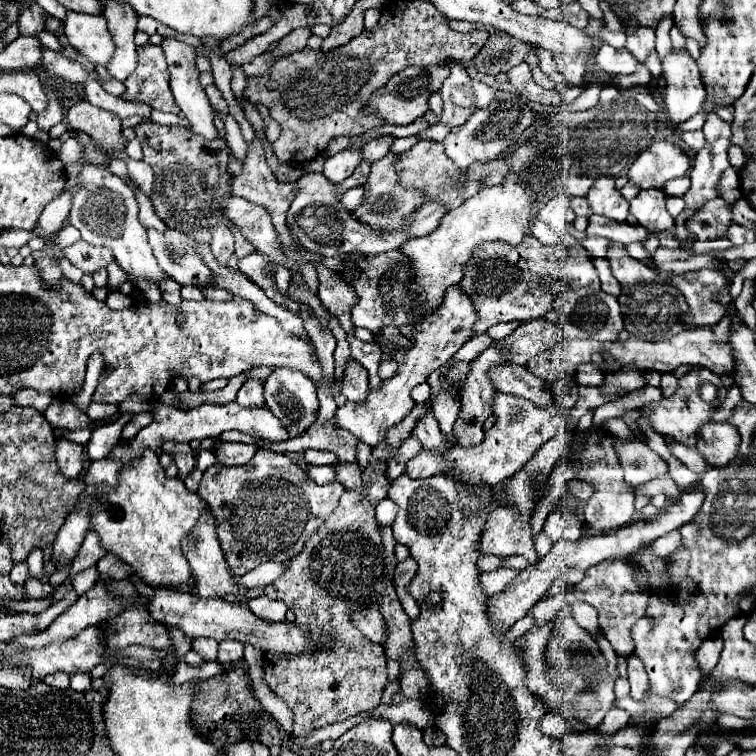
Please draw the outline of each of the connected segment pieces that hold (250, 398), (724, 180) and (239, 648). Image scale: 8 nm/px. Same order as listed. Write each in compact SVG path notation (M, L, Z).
M252 378L248 380L240 392L238 392L238 398L236 402L240 406L246 406L246 408L256 408L256 406L264 406L264 394L262 394L262 382L258 378Z
M730 166L728 170L724 170L722 178L718 180L718 198L722 198L726 206L732 206L740 196L742 196L740 176L738 176L738 170Z
M224 640L224 642L220 642L218 662L220 662L222 666L234 666L236 662L242 660L242 654L244 654L244 644L242 644L242 642Z

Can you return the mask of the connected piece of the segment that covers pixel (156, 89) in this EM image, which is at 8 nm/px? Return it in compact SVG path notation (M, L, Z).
M144 44L136 48L138 52L138 66L130 78L124 80L124 94L122 100L140 100L150 104L154 110L180 114L176 100L172 98L168 80L168 66L162 52L162 46Z

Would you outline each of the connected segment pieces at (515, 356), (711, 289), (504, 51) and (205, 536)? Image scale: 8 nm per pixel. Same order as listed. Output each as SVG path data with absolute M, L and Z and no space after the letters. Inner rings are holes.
M528 320L522 322L510 336L496 340L494 346L504 350L504 358L512 364L524 366L530 358L540 354L540 350L552 350L564 340L560 326L546 320Z
M698 270L686 276L674 276L668 280L670 286L678 288L688 304L688 312L680 318L684 320L684 328L712 328L720 322L724 310L712 302L712 294L724 286L724 276L716 270Z
M496 32L488 38L486 46L480 50L476 60L476 70L496 76L498 72L508 72L512 66L524 62L526 54L532 50L528 42L514 40L510 34Z
M206 512L204 516L198 518L192 534L188 534L188 538L184 538L184 542L182 542L184 556L186 556L190 568L196 576L196 594L202 596L202 598L222 598L226 594L246 592L246 588L236 586L236 578L228 570L226 558L224 558L224 554L220 550L220 544L218 544L215 522L212 512Z

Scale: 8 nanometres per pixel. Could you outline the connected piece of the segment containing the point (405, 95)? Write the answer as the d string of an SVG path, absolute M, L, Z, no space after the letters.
M454 62L448 64L440 64L440 66L426 66L426 68L404 68L400 74L392 76L385 87L374 92L363 112L377 114L380 120L384 120L386 124L410 124L416 118L424 116L424 112L428 112L428 98L432 92L440 90L444 78L450 74L450 66Z

